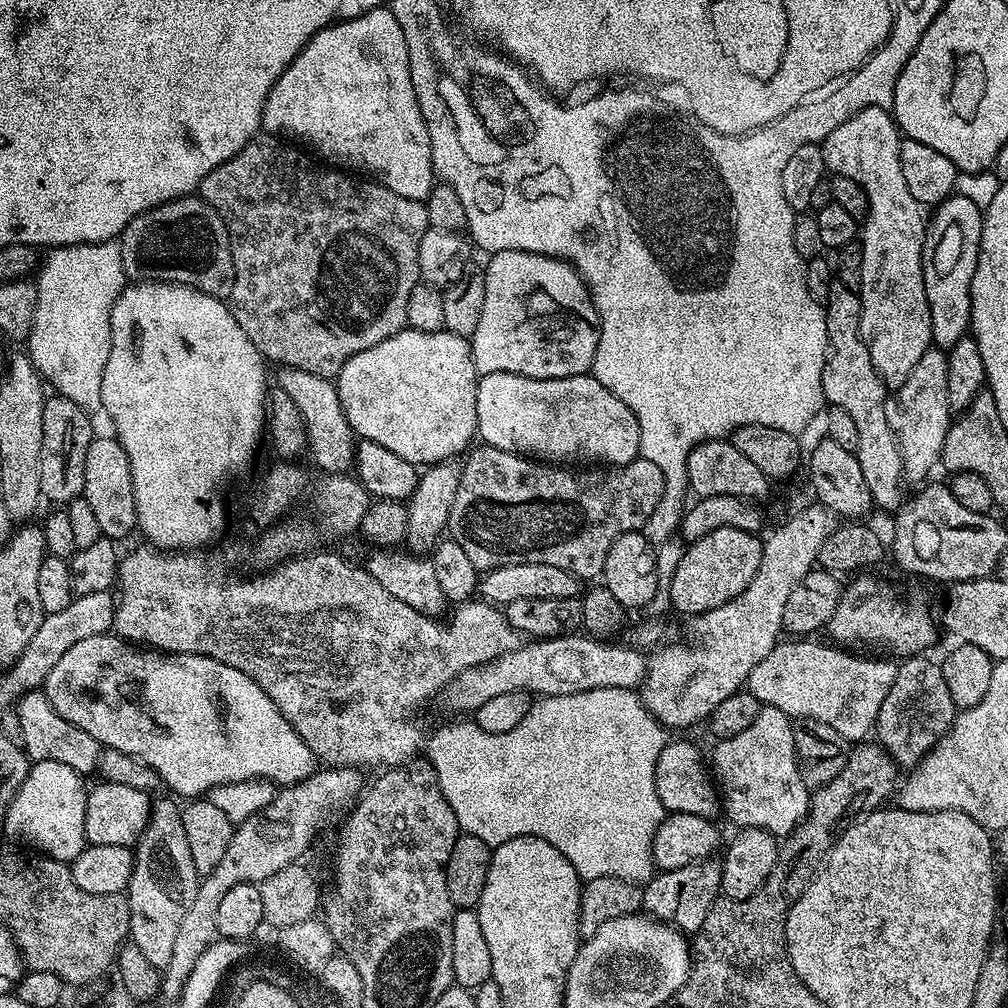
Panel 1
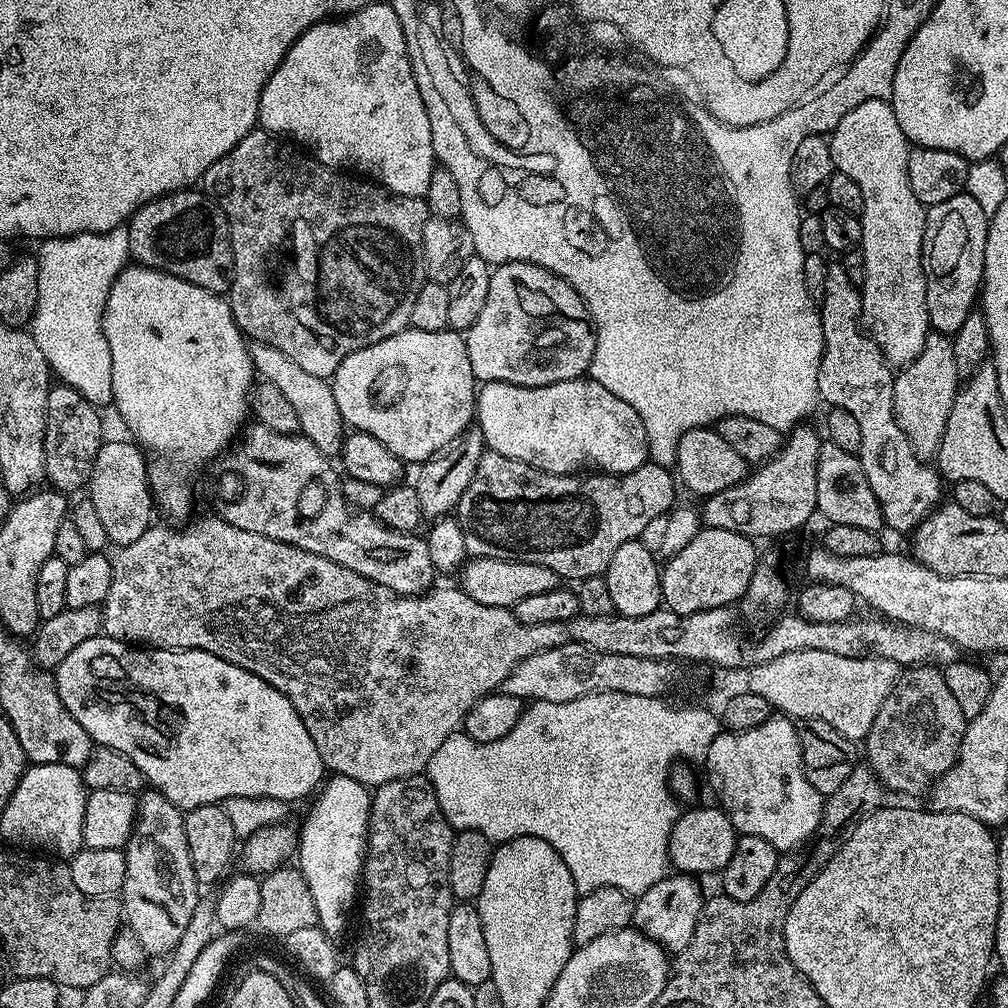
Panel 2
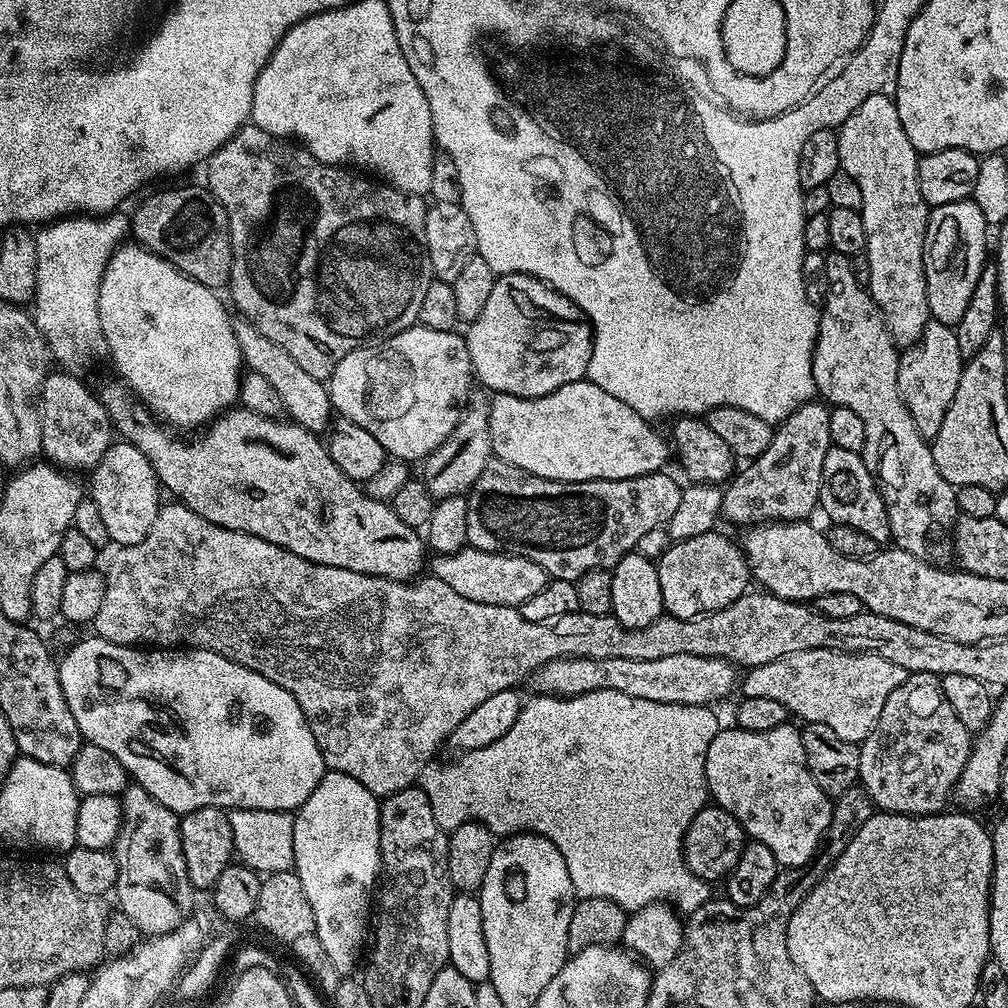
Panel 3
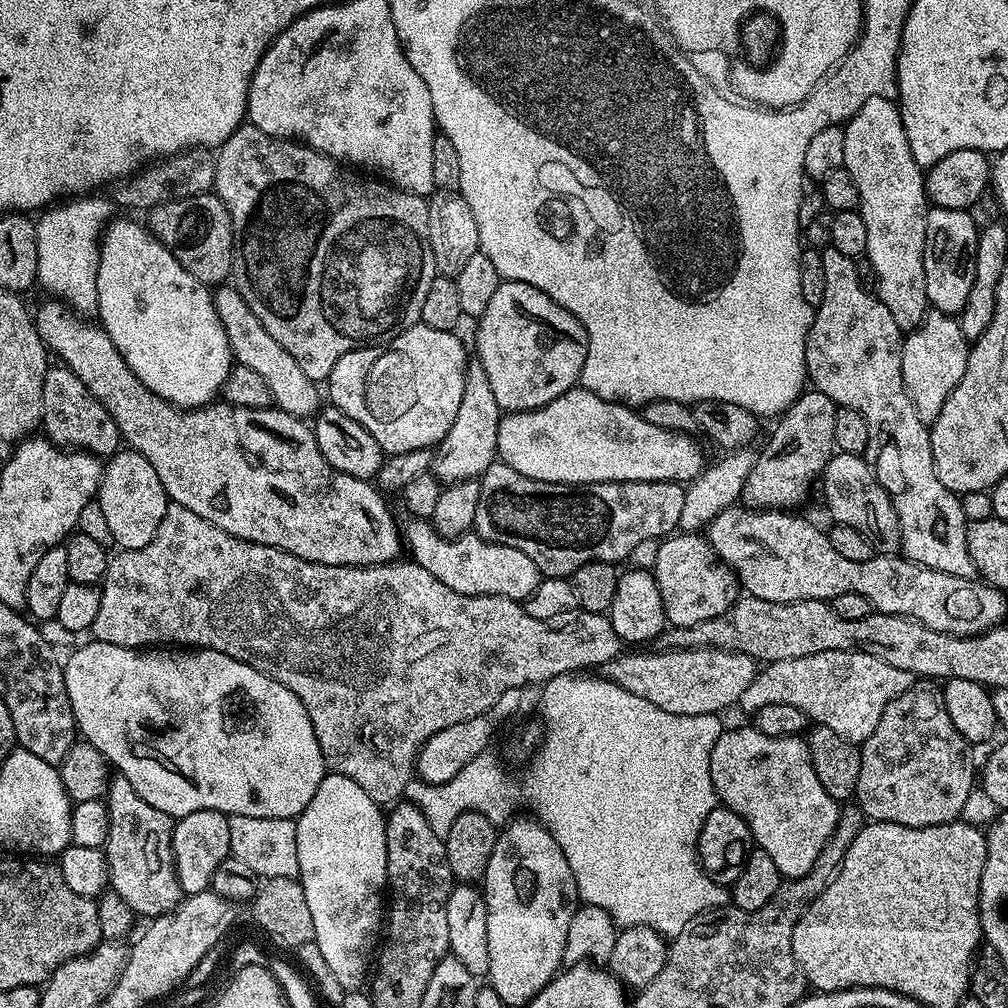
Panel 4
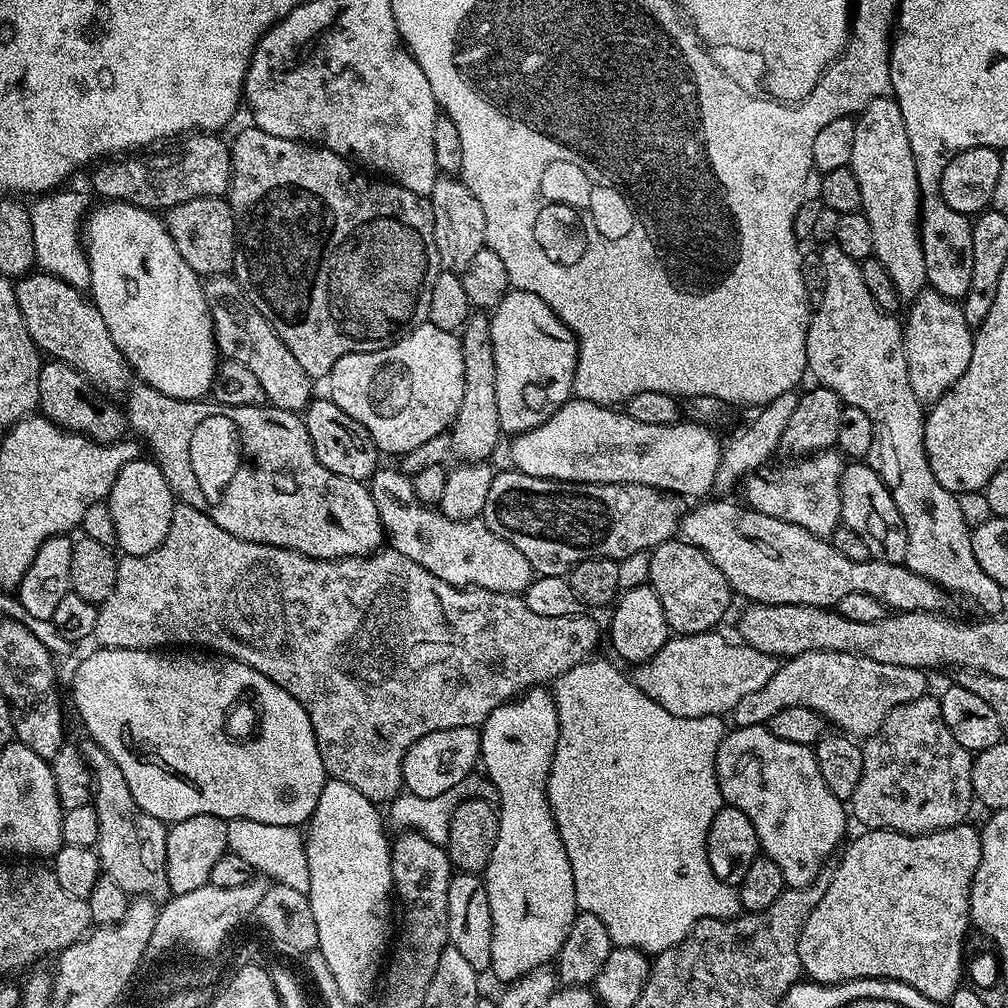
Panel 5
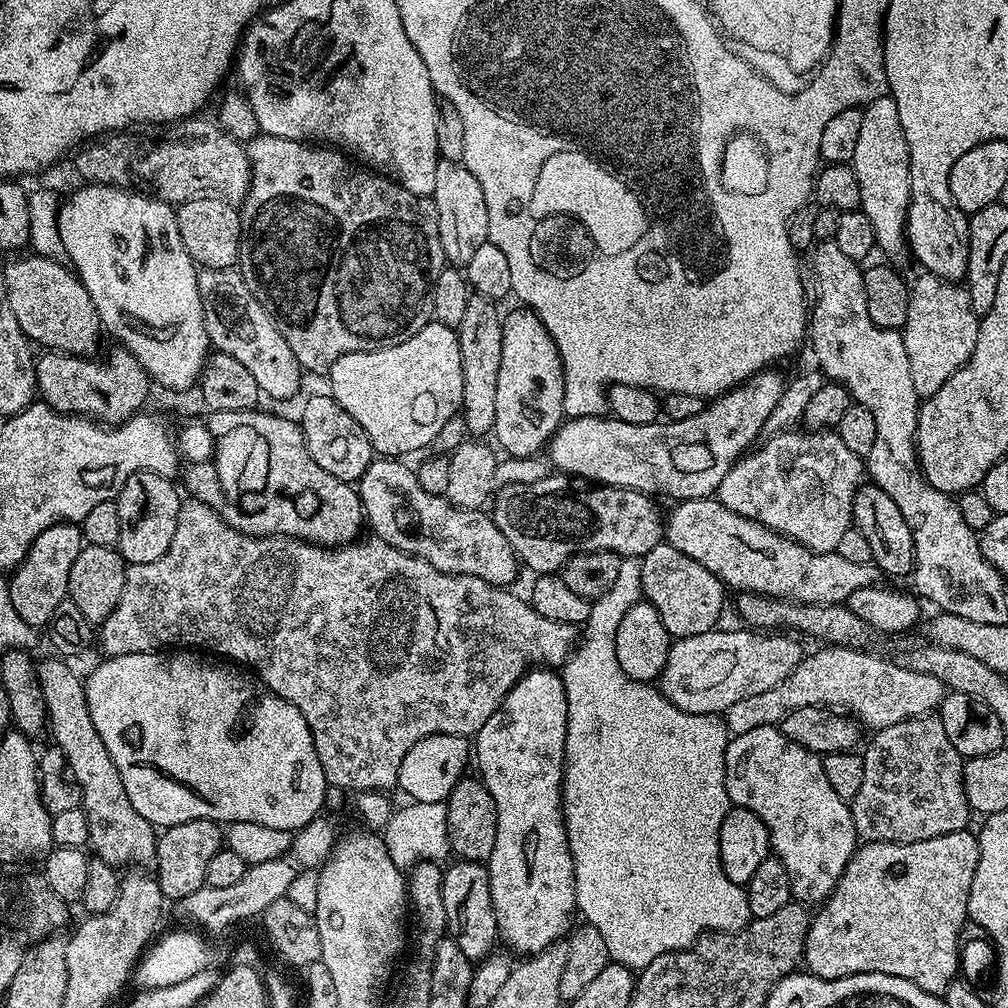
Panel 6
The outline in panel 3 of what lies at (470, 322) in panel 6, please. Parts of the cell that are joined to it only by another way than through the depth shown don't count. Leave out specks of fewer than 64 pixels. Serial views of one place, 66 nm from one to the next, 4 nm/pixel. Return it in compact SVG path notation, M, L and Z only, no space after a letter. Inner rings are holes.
M473 390L468 394L464 413L460 415L458 426L450 430L446 442L438 446L423 461L422 479L430 490L433 501L451 496L462 496L469 492L482 470L486 470L488 461L493 459L490 442L490 396L487 391Z

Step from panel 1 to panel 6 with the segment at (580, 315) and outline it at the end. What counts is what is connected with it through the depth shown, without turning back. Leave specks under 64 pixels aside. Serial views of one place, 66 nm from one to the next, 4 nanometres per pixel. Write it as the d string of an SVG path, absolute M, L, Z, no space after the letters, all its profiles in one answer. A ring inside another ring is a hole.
M516 306L512 313L503 317L502 366L498 369L498 399L494 410L495 443L505 448L512 458L532 458L536 452L551 441L552 435L565 419L564 414L564 370L560 363L560 352L554 338L542 326L532 311Z

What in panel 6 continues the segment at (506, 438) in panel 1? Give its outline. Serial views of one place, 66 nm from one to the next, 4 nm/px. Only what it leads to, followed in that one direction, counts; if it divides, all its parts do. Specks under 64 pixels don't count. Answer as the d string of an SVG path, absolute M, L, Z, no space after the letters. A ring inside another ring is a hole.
M776 370L755 372L744 383L737 384L730 391L717 395L694 418L685 420L631 425L628 422L604 416L568 418L552 435L546 448L546 456L553 469L572 478L585 476L588 482L595 482L600 486L633 488L635 492L646 492L653 498L669 496L672 502L703 500L711 497L719 489L722 478L726 478L732 465L757 443L756 435L764 432L766 418L770 418L770 410L778 406L785 383L785 377L780 377Z

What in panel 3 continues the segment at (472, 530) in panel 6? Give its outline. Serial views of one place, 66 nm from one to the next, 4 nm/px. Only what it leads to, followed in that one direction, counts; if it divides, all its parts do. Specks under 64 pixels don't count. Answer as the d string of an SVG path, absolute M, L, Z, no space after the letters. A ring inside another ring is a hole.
M471 546L462 547L456 552L433 555L430 572L446 582L450 590L462 594L462 598L470 598L470 602L486 602L511 608L519 608L526 598L538 594L538 590L542 590L542 586L546 586L550 579L547 570L538 566L538 562L530 562L530 558L507 556L505 552L487 552Z

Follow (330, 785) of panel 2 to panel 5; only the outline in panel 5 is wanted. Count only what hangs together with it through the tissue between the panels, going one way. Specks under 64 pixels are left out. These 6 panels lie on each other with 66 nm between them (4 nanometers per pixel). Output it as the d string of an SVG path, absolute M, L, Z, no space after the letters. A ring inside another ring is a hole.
M331 778L325 779L322 786L322 794L318 794L318 806L314 806L314 814L306 825L308 837L305 838L304 844L302 840L302 850L306 854L306 866L310 874L310 886L306 895L310 902L310 910L314 910L314 923L318 926L318 942L316 946L322 954L322 958L326 958L326 966L330 966L330 970L334 974L334 983L338 986L342 998L349 1006L356 1006L356 1004L362 1003L371 994L372 987L375 984L377 987L378 981L382 976L382 965L385 963L386 953L390 948L390 944L388 946L388 911L392 908L394 896L392 887L392 850L390 836L384 833L385 817L382 815L381 809L379 812L376 808L379 807L370 798L366 798L366 794L362 794L362 790L354 790L354 786L350 786L350 782L342 782Z

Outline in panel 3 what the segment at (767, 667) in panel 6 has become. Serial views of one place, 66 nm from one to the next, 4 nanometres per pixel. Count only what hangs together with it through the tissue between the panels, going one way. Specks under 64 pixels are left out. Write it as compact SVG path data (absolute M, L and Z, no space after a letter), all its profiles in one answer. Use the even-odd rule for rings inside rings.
M674 654L671 658L654 658L650 662L642 662L638 658L590 658L589 656L563 656L562 658L554 658L554 662L546 662L541 668L537 668L530 677L530 685L532 684L532 692L542 696L577 696L594 690L618 690L622 694L630 694L630 698L646 698L655 704L685 704L686 706L705 706L715 705L715 700L720 700L723 696L728 696L732 692L732 687L738 684L738 668L737 665L731 664L728 660L722 658L706 658L698 654Z

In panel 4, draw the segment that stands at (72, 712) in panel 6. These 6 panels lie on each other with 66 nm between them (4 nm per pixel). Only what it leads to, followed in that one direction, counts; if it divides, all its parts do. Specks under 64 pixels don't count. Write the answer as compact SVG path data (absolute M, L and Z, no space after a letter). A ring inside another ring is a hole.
M119 774L113 775L108 781L106 803L108 805L108 837L103 850L108 860L111 891L120 895L122 902L126 902L126 906L130 906L137 917L155 918L167 912L173 912L182 899L172 853L173 817L162 814L162 810L154 810L150 802L138 798L134 786L130 786L130 782L126 782L126 778Z

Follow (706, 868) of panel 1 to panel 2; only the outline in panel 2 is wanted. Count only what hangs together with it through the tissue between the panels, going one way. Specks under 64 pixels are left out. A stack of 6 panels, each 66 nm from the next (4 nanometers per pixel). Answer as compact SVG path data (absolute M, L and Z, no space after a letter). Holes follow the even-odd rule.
M669 874L662 877L650 890L635 897L632 906L631 927L646 938L658 942L669 954L686 950L690 938L694 938L694 926L698 926L700 912L704 908L705 893L700 893L700 884L692 874Z

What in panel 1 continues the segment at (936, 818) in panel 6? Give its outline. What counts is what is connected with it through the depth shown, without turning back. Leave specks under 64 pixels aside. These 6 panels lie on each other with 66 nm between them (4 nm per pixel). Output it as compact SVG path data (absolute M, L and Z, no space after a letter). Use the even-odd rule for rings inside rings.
M917 654L896 664L894 686L890 686L890 694L886 694L882 701L882 710L878 710L875 739L904 770L915 768L924 759L924 755L952 729L958 715L956 703L954 698L950 698L950 689L946 687L946 678L940 669L940 660L931 660L930 657Z

